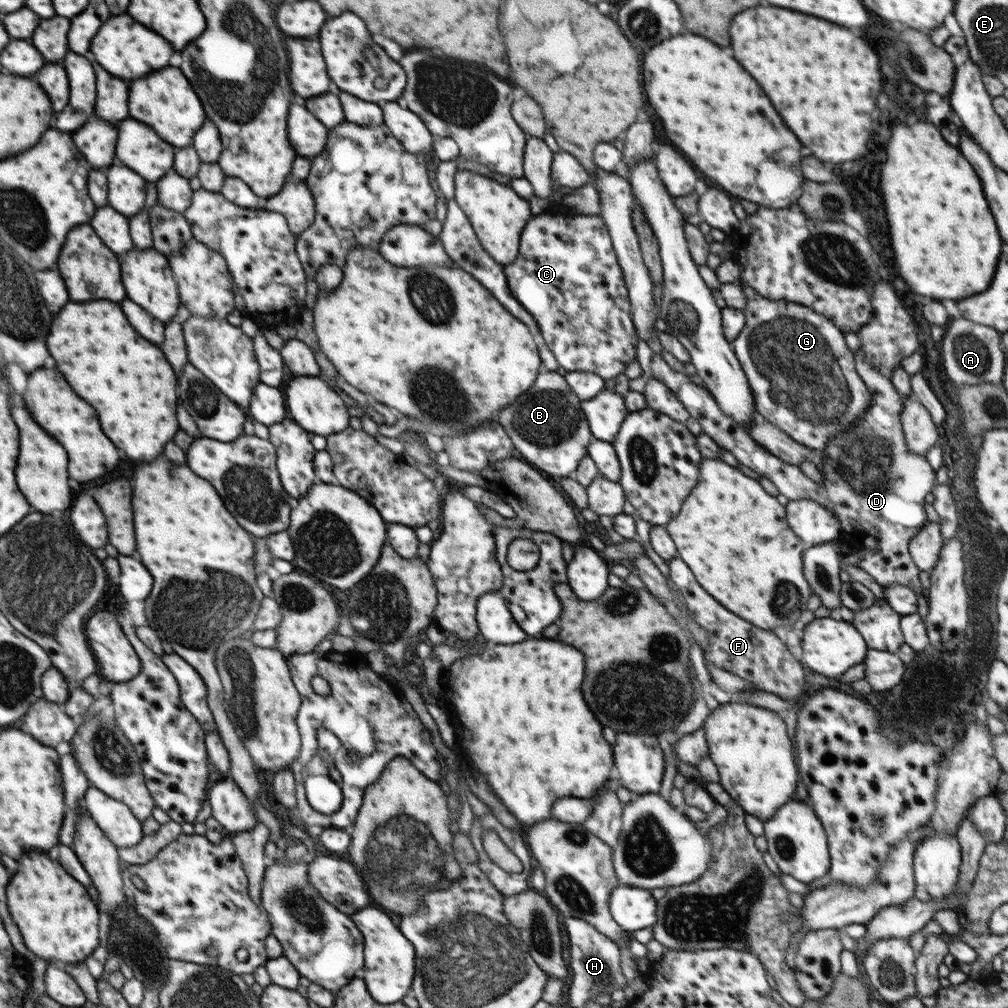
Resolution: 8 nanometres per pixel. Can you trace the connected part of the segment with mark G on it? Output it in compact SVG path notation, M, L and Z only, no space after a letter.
M741 286L741 288L743 288L743 292L746 294L748 300L748 305L742 310L746 323L740 335L731 342L731 346L733 347L734 354L736 354L736 358L740 362L740 366L742 366L742 370L744 370L744 374L746 374L746 378L748 378L756 413L762 416L764 420L777 426L782 432L788 434L798 444L807 446L810 449L820 450L820 453L822 453L826 449L826 445L830 443L830 439L836 437L836 434L842 432L842 430L846 430L850 426L850 422L858 422L860 417L864 417L866 409L871 404L870 390L868 390L868 386L864 384L864 381L860 378L860 374L858 374L858 370L856 370L854 352L846 345L845 334L828 320L826 316L818 314L818 312L814 312L814 310L808 307L796 305L795 303L767 300L759 296L755 291L752 291L749 287Z

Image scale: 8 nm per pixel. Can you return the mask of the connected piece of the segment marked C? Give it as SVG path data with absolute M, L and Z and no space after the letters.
M548 211L533 216L520 235L518 257L504 265L509 290L520 305L531 314L539 327L548 350L554 354L559 366L567 371L598 374L608 380L623 374L630 362L637 358L640 339L631 320L629 293L620 269L610 233L600 215L578 215L574 218L558 217Z

